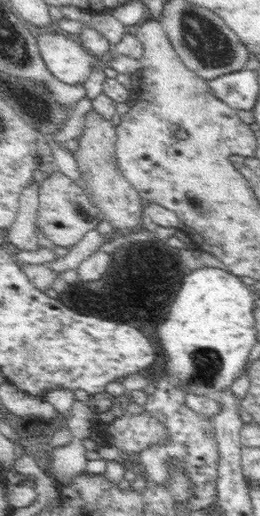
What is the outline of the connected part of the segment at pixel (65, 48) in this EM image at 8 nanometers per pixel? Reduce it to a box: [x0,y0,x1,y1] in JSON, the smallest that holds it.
[36,29,101,85]

